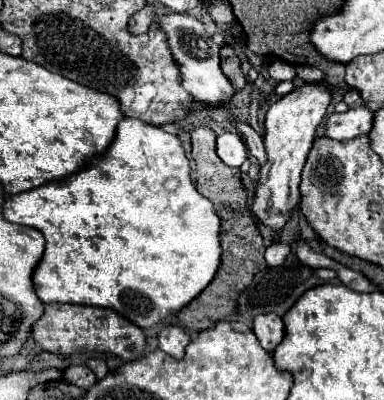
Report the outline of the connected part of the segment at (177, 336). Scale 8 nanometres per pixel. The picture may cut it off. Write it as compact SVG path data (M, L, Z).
M166 325L160 333L158 333L158 347L172 355L174 359L182 359L184 357L184 349L190 343L190 335L178 327L178 325Z

